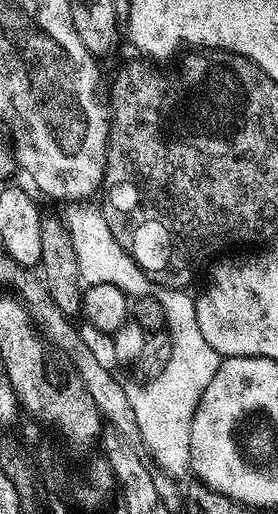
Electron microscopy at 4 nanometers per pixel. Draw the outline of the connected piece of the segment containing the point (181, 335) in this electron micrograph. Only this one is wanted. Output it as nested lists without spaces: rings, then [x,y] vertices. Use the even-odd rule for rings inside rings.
[[[94,211],[90,217],[76,217],[75,235],[74,251],[77,252],[80,276],[85,286],[113,284],[132,299],[151,294],[165,311],[166,336],[172,340],[172,346],[168,349],[168,362],[161,367],[160,374],[153,381],[146,382],[141,389],[129,388],[128,395],[151,460],[168,475],[183,479],[192,473],[192,420],[206,387],[210,387],[210,379],[214,379],[218,371],[222,358],[214,351],[214,347],[210,347],[210,343],[206,343],[206,335],[202,335],[202,327],[198,327],[193,294],[188,294],[184,289],[165,289],[163,285],[154,284],[152,278],[132,258],[131,252],[116,242],[115,235],[108,230],[107,219],[100,211]]]

